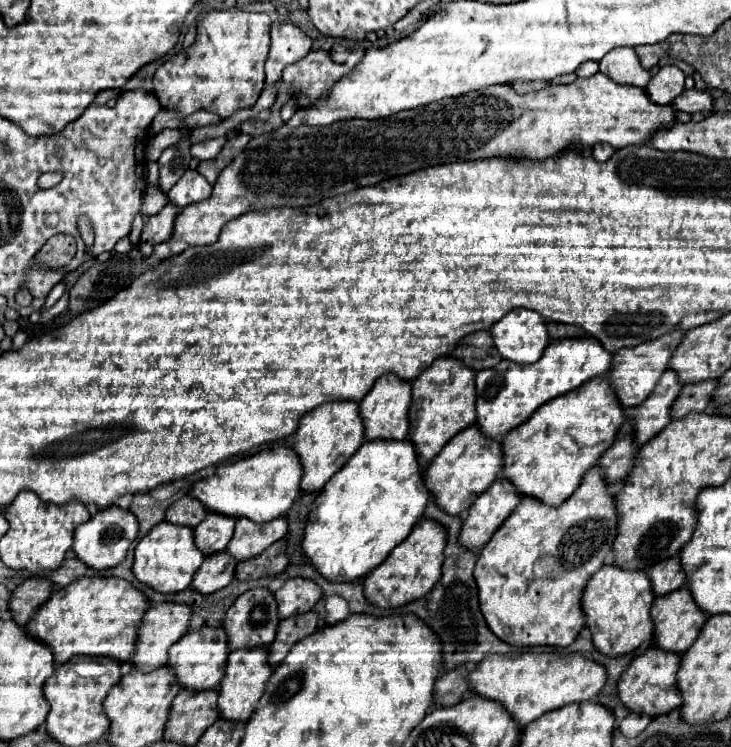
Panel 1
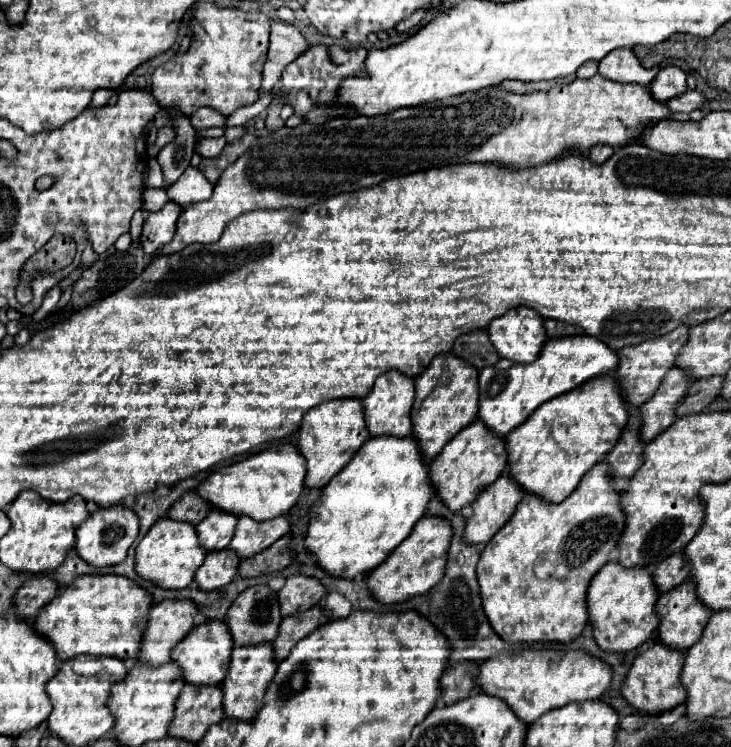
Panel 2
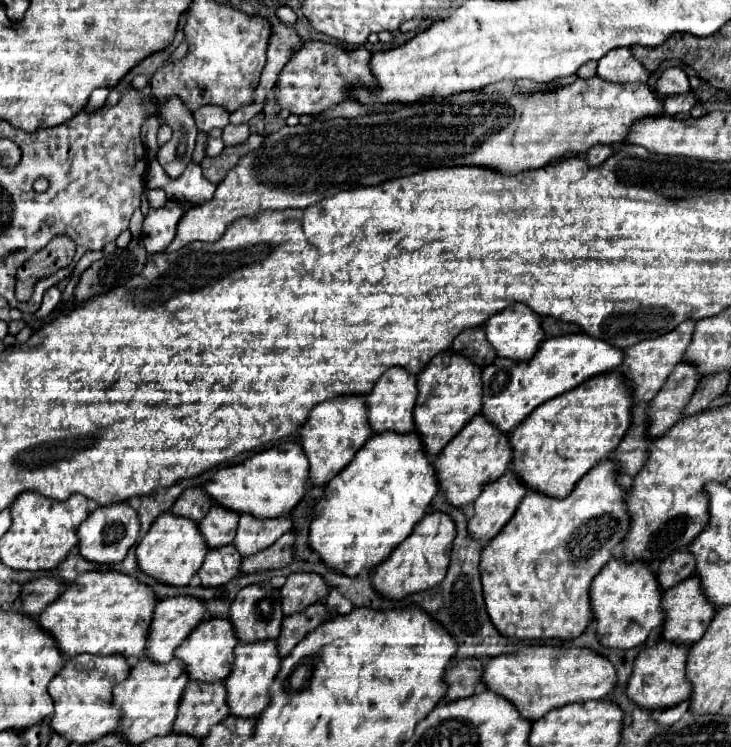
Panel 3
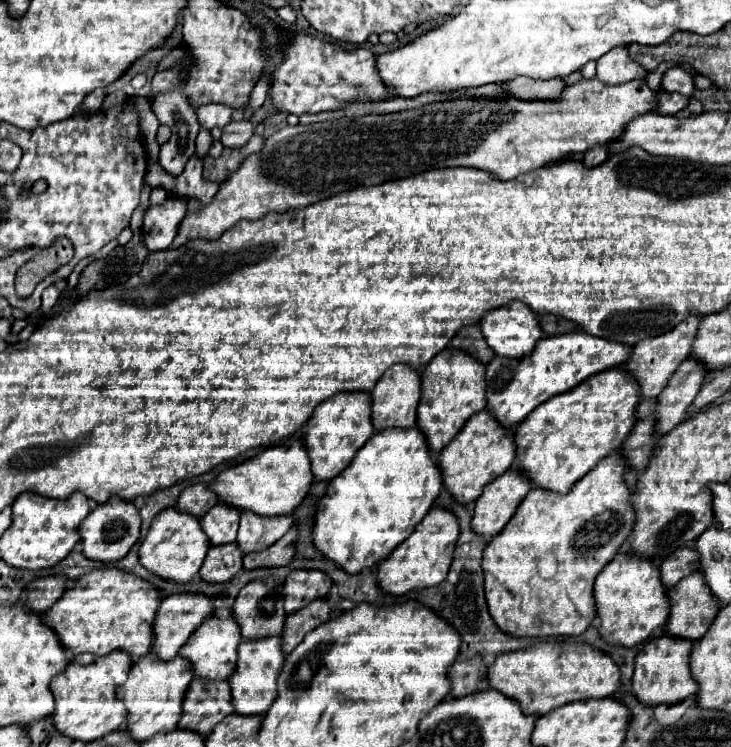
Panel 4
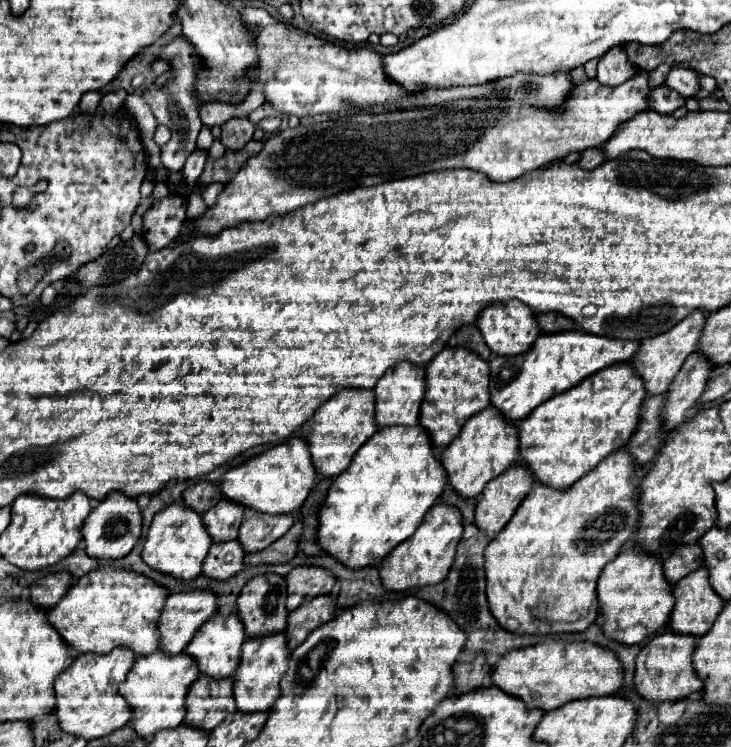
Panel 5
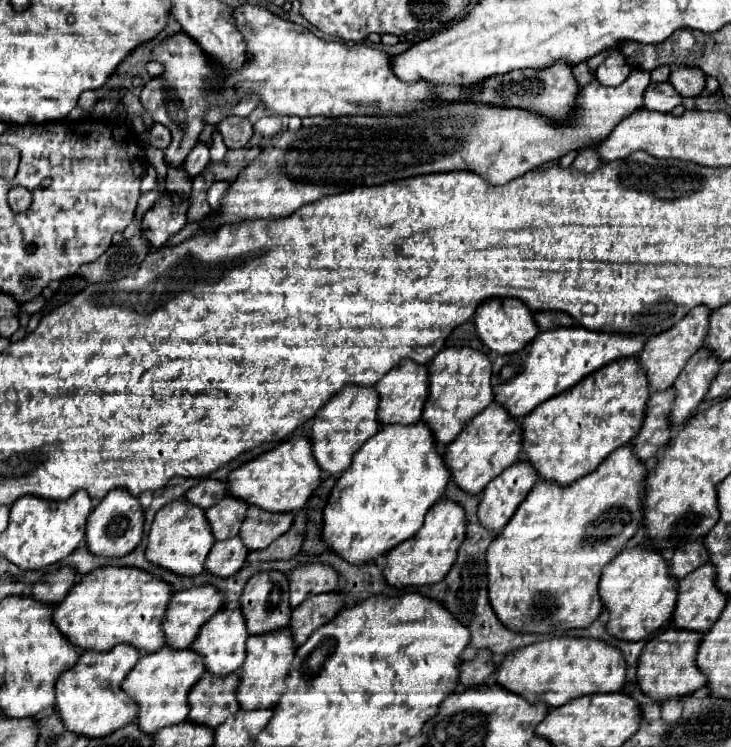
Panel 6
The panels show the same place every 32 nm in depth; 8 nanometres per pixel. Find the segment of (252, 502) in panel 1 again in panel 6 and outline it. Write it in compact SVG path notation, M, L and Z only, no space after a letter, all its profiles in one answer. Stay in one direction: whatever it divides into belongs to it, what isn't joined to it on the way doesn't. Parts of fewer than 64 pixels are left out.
M292 436L260 458L236 468L228 478L228 492L270 512L296 512L306 506L312 492L320 486L320 476L322 468L314 458L312 440L306 436Z

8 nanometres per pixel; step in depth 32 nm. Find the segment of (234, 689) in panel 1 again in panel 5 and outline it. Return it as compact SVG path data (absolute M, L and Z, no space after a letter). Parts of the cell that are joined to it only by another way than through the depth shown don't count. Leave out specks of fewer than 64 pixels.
M276 632L260 638L248 638L244 642L244 660L234 674L234 698L242 712L262 712L270 710L280 698L280 680L288 670L292 650L288 648L286 632Z

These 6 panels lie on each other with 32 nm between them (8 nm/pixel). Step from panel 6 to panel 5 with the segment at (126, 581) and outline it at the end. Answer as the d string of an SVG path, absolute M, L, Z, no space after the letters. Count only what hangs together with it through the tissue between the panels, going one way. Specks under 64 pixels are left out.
M98 568L78 578L66 596L50 610L48 620L76 652L108 654L116 646L128 646L138 656L160 648L158 620L168 600L168 590L152 578L124 568Z

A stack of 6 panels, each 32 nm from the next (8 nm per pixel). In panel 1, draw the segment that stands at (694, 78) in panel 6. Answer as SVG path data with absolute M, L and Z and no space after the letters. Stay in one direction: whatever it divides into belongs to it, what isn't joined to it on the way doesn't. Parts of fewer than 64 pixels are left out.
M662 66L646 88L656 104L668 104L668 100L674 100L684 92L684 72L676 66Z

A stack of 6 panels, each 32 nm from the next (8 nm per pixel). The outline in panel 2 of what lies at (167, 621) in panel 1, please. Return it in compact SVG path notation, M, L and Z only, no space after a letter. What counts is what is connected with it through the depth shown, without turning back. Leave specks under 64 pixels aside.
M164 600L154 604L148 628L144 630L144 648L138 658L150 666L166 664L172 648L194 628L198 614L200 608L192 600Z

